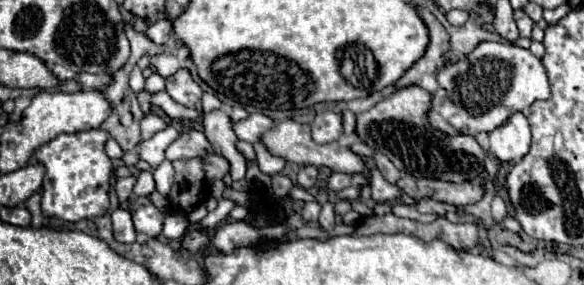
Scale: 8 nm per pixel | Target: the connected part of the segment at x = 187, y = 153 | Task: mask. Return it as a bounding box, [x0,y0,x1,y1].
[167,130,215,160]

